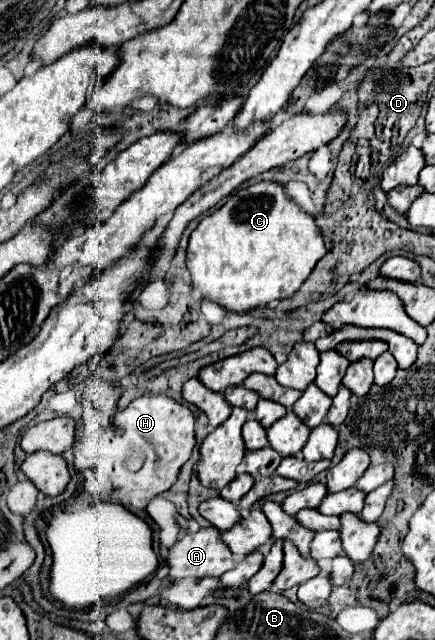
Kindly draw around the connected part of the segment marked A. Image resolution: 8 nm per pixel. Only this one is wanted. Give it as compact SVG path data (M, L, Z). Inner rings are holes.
M212 527L184 535L166 557L166 567L170 569L168 579L220 577L234 565L232 551L220 541L220 531Z

